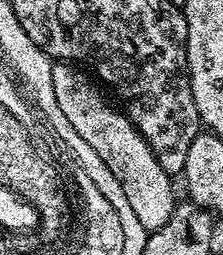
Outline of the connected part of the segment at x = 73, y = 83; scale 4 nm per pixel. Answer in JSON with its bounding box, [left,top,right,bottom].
[52,62,176,232]

